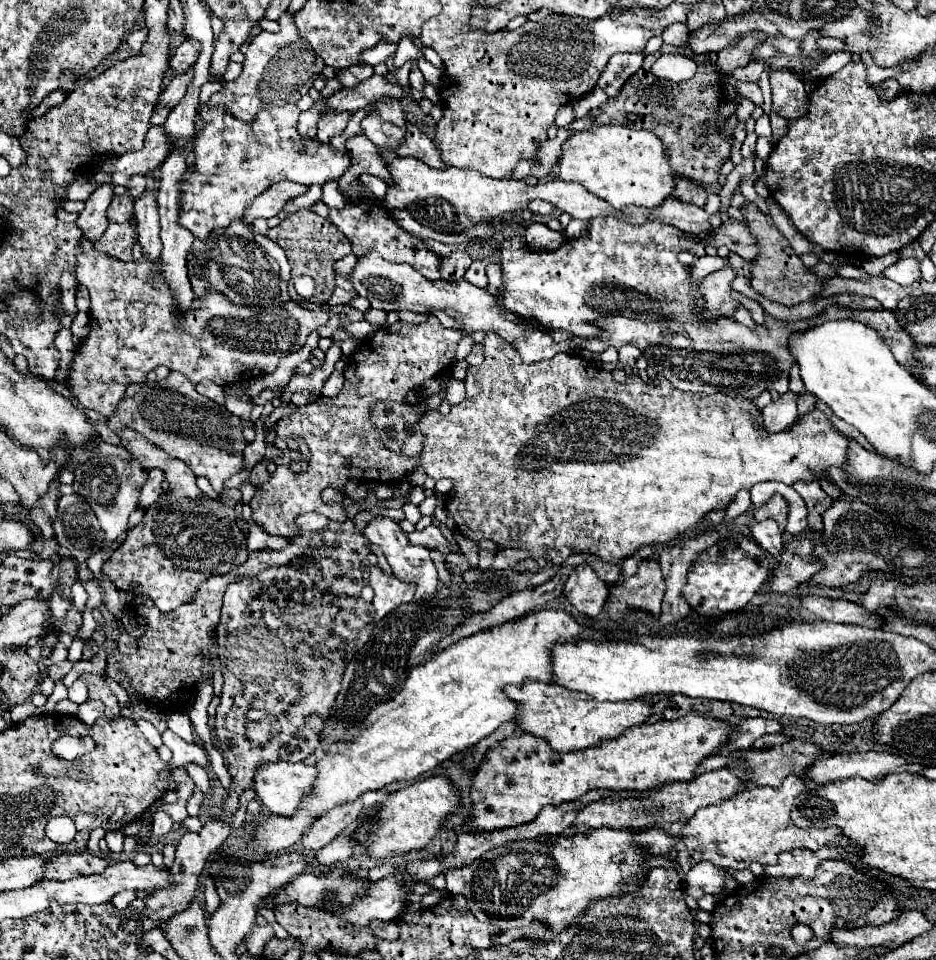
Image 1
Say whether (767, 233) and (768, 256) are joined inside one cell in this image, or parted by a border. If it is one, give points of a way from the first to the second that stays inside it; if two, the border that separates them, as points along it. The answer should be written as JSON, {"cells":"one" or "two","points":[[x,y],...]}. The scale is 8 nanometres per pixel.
{"cells":"one","points":[[767,245]]}

